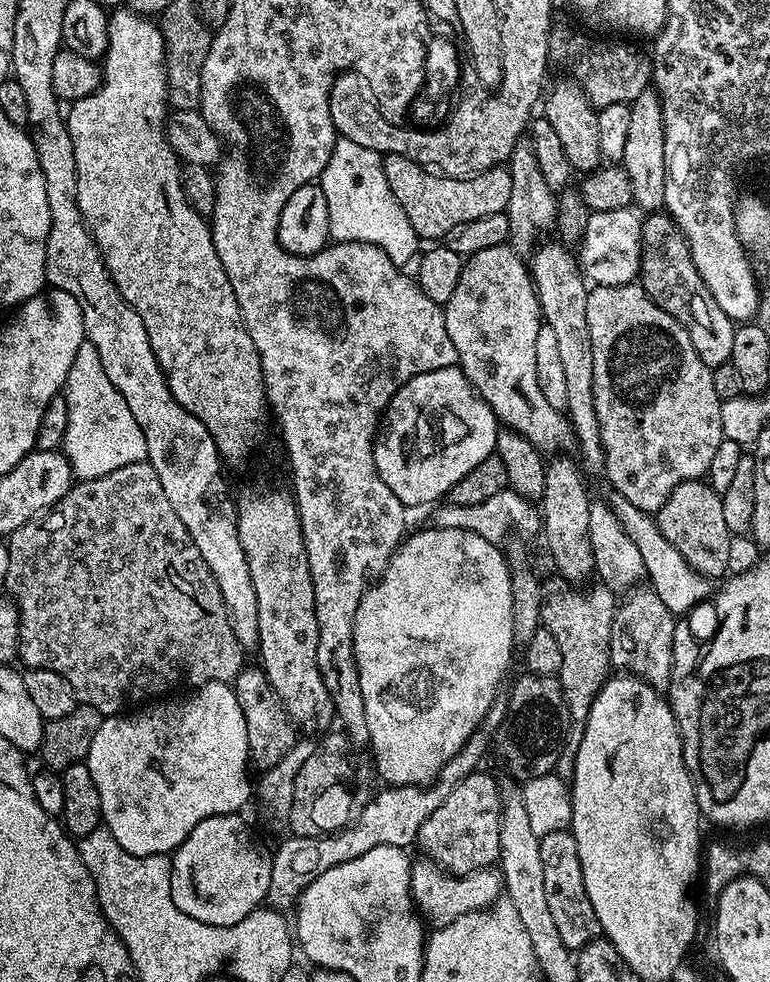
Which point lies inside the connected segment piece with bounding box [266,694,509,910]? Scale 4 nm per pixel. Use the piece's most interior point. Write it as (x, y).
(394, 817)

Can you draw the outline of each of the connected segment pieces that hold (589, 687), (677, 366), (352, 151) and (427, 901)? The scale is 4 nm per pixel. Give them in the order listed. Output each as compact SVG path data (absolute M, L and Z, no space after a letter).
M552 574L548 581L544 580L540 585L540 624L546 630L550 630L550 634L554 634L554 642L558 642L558 650L562 650L562 666L558 679L562 686L562 694L566 698L568 733L564 735L564 745L555 771L565 782L572 779L578 746L582 746L584 723L594 706L594 698L610 679L612 668L610 630L616 617L618 596L604 583L594 584L593 588L583 592L580 589L583 587L577 586L573 581L566 580L559 574Z
M639 283L593 287L586 298L586 323L590 325L590 343L594 349L594 410L598 414L598 426L602 434L605 475L616 487L615 495L630 502L637 513L655 514L664 505L666 498L670 498L674 486L687 480L699 480L707 473L714 453L725 439L721 423L721 399L718 390L714 390L713 369L708 368L702 358L698 358L698 350L694 350L694 342L690 342L688 331L673 316L666 314L666 310L658 307Z
M347 138L337 139L318 183L326 194L327 209L330 210L328 234L333 241L358 240L374 244L386 250L388 257L401 266L411 265L417 259L422 241L414 226L410 226L406 210L402 210L390 190L381 153L358 146L358 142L350 142Z
M420 858L420 861L417 859L412 865L412 902L417 913L433 929L445 928L447 924L454 922L454 918L460 918L467 912L489 908L501 896L501 873L495 867L480 868L476 872L466 873L465 876L453 876L427 858Z

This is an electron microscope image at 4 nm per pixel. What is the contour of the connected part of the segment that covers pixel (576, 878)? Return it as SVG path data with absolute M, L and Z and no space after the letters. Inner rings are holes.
M571 831L555 832L540 837L543 865L543 887L546 889L547 907L554 918L554 927L569 950L579 950L601 935L598 914L586 894L582 862L578 858L578 842Z

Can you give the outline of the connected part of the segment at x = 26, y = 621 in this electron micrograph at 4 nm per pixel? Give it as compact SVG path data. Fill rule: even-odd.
M145 462L122 466L122 470L114 470L102 478L73 483L69 492L54 507L41 512L30 522L18 526L18 530L14 530L12 535L7 537L6 543L10 566L6 570L6 582L3 587L20 612L19 663L24 663L25 669L45 668L70 674L77 701L94 706L94 710L98 710L101 717L123 713L129 706L149 698L163 697L168 694L163 692L168 692L171 688L180 688L183 684L188 690L195 690L209 682L226 684L235 681L236 675L245 667L246 654L240 647L238 638L234 638L228 607L226 602L222 602L222 590L218 590L218 582L214 582L210 566L202 562L202 554L198 554L198 546L194 546L190 530L186 530L186 526L182 526L182 518L174 514L174 506L170 506L170 498L166 498L166 490L162 490L162 482L152 464Z

